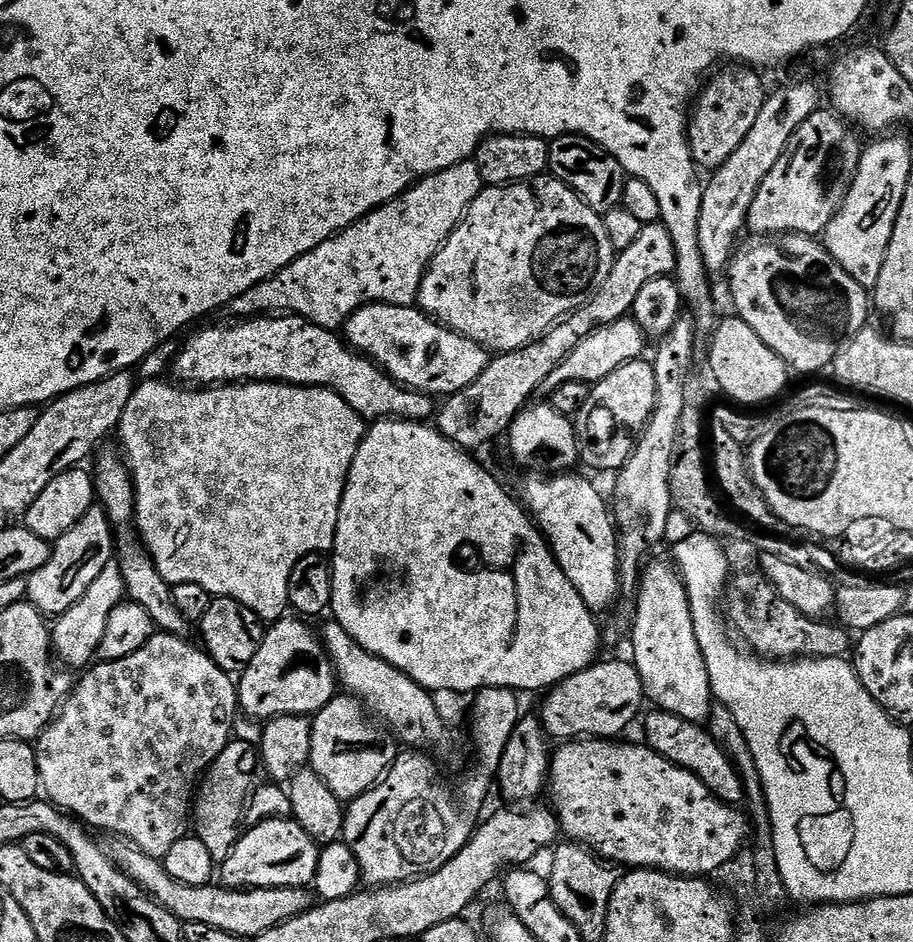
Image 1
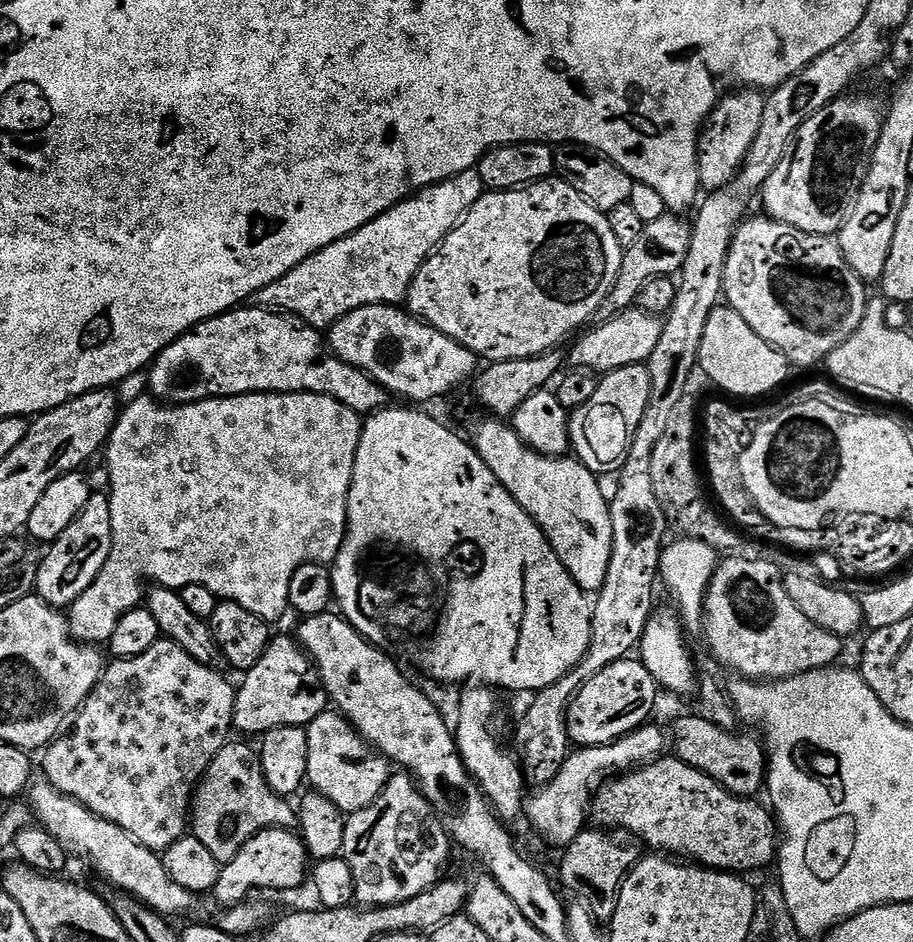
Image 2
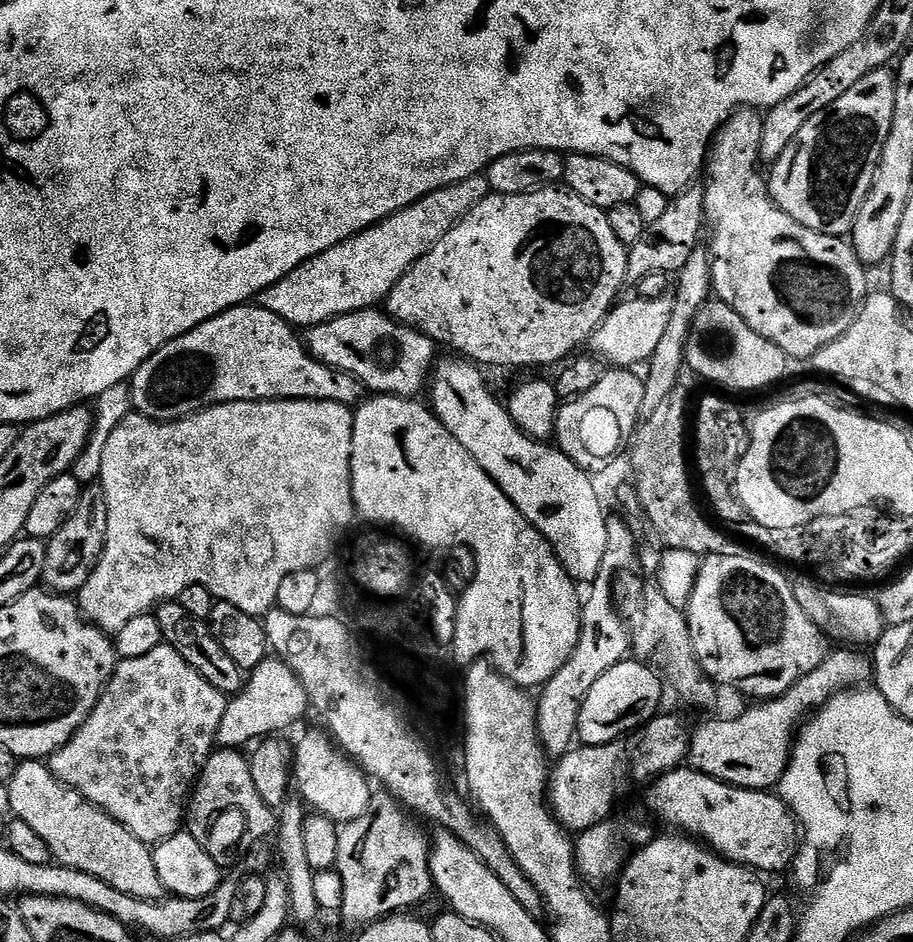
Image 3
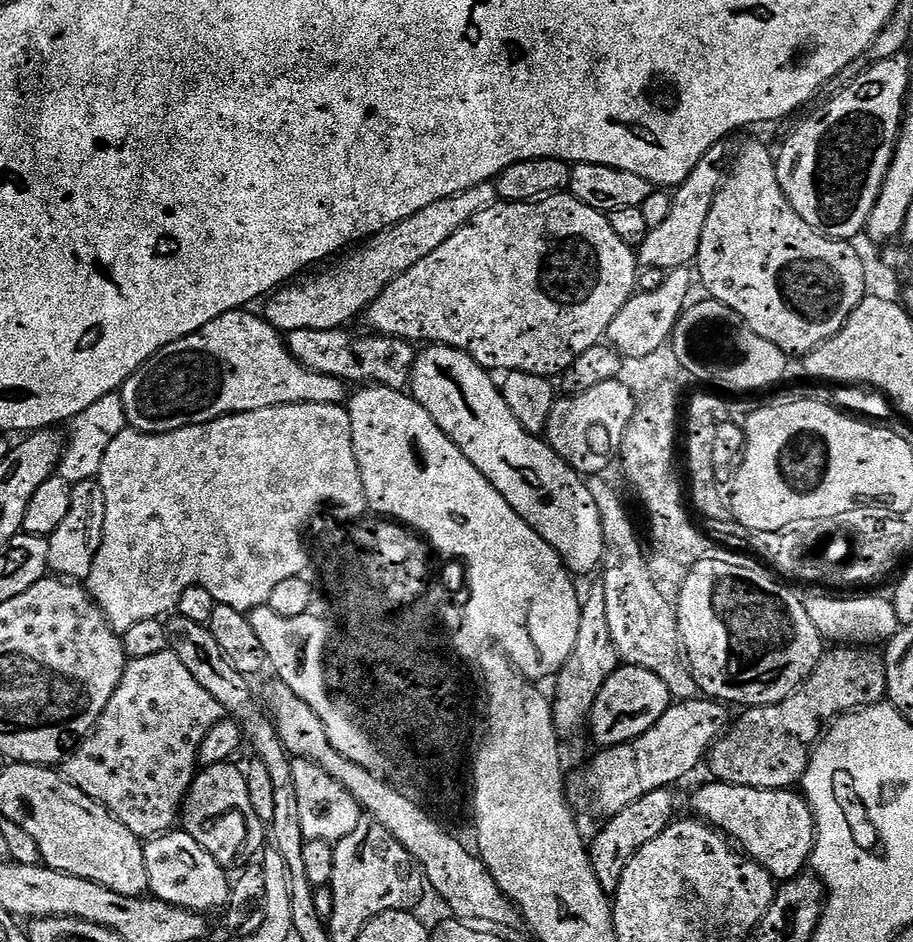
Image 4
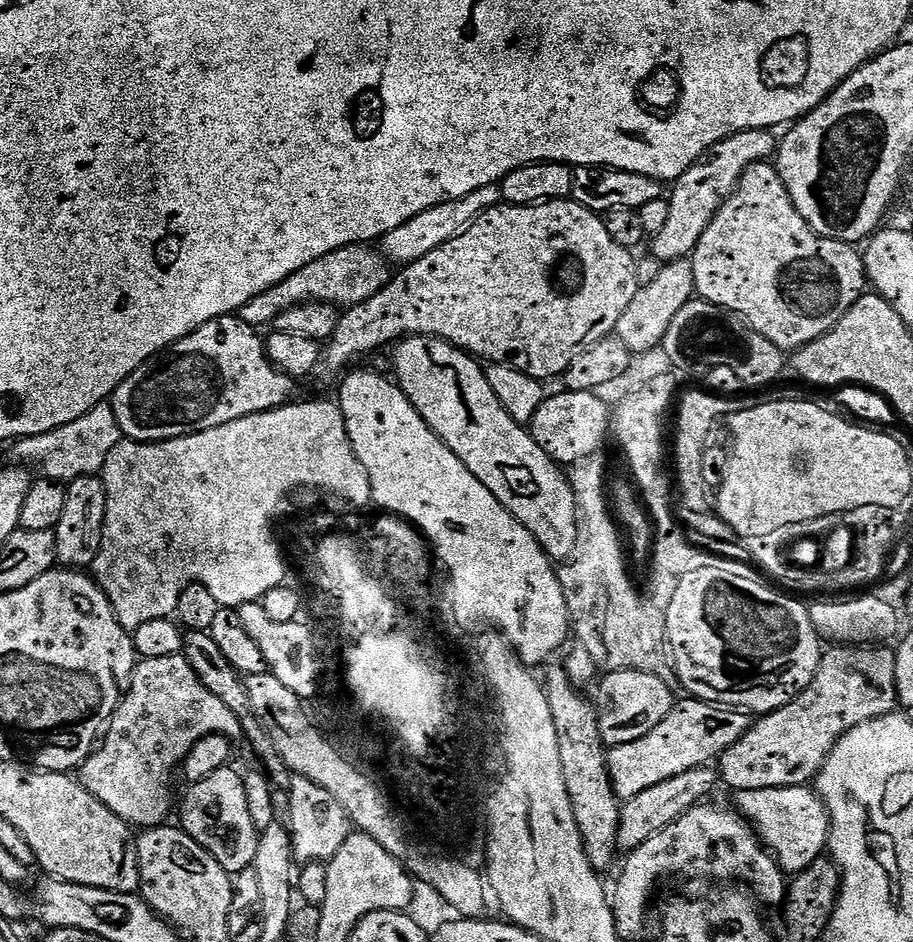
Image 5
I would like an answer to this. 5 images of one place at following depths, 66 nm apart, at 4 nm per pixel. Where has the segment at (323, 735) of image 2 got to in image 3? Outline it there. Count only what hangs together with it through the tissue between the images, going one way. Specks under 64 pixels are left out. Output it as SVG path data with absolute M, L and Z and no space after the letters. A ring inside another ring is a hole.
M323 731L320 732L312 732L309 736L302 737L300 745L295 745L294 788L295 791L296 788L300 791L299 799L317 817L343 826L352 820L362 818L362 814L366 814L372 807L373 785L363 767L341 755L334 747L333 741Z

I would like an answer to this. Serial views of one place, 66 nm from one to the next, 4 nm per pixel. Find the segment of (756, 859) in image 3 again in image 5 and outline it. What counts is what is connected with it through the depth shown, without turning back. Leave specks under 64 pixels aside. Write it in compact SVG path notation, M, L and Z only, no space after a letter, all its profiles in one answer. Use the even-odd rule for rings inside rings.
M808 786L799 788L767 788L735 793L735 807L756 830L760 843L771 852L786 874L806 870L825 855L830 821L828 808L820 793Z

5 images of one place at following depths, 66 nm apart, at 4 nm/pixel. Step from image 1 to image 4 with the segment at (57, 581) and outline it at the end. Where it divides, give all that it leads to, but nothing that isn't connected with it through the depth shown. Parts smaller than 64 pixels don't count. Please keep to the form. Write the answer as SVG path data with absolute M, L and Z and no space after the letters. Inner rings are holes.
M99 479L80 481L72 485L70 494L70 514L58 530L48 537L50 546L49 573L68 582L87 581L90 566L94 566L94 558L98 554L98 546L102 546L102 530L106 526L106 494L102 494Z

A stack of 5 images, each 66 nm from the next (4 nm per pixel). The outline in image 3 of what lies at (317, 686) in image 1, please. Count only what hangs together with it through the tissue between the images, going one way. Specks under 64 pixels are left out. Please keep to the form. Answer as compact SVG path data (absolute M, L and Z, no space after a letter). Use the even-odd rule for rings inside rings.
M269 658L251 669L244 687L229 699L226 714L222 714L222 722L214 729L214 740L220 748L240 750L245 747L243 744L251 745L257 738L284 734L280 732L294 727L307 712L310 712L308 695L300 679L283 660Z

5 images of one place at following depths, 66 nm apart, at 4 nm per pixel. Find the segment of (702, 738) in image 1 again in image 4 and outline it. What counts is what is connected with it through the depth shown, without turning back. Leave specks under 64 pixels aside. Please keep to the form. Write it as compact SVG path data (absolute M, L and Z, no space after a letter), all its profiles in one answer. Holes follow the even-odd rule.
M868 646L833 647L825 651L816 669L785 700L777 704L764 704L761 708L748 708L745 716L741 720L739 717L713 744L712 751L706 757L706 768L722 784L791 789L803 781L812 750L820 743L833 720L843 716L845 712L855 712L857 708L869 708L871 704L881 703L887 694L886 666L879 651Z

